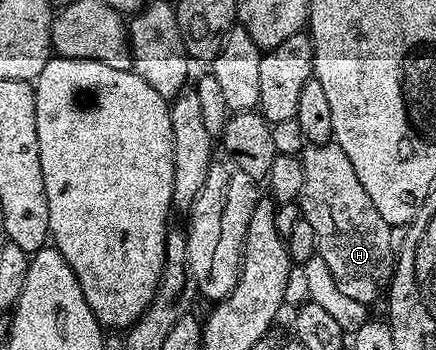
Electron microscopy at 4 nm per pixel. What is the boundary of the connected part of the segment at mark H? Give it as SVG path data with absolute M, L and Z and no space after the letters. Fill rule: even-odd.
M334 142L326 144L313 144L305 147L302 153L304 162L304 185L299 198L299 206L302 218L310 222L314 229L316 239L316 255L326 262L330 274L334 274L334 282L342 294L354 298L354 302L362 302L369 306L375 305L376 299L387 293L388 285L392 282L392 275L396 273L396 258L398 255L397 245L392 239L393 225L378 214L374 202L370 202L370 194L362 186L358 179L358 173L346 158L346 150L342 150Z

